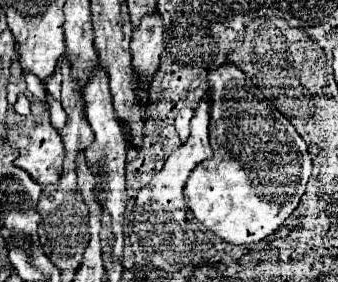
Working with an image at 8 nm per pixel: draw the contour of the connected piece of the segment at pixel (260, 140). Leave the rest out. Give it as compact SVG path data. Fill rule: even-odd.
M226 63L212 71L208 93L210 101L214 101L210 117L210 145L218 155L214 155L210 161L202 161L190 173L186 183L188 207L192 209L194 217L220 239L232 245L258 243L260 239L274 233L300 203L304 183L312 175L308 145L298 135L294 125L278 109L274 109L270 101L264 99L262 91L238 67Z

